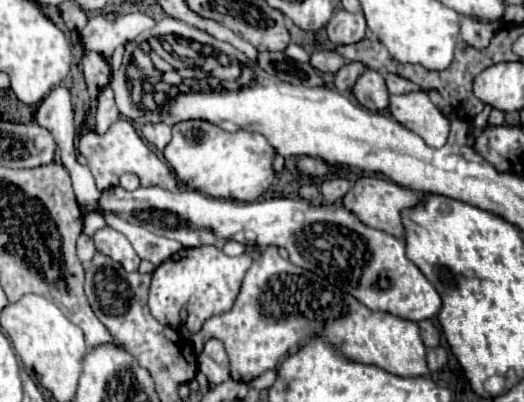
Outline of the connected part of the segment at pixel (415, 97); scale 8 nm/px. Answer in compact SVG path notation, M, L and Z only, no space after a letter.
M424 91L390 95L390 113L406 129L420 135L428 147L442 147L448 139L450 121Z

